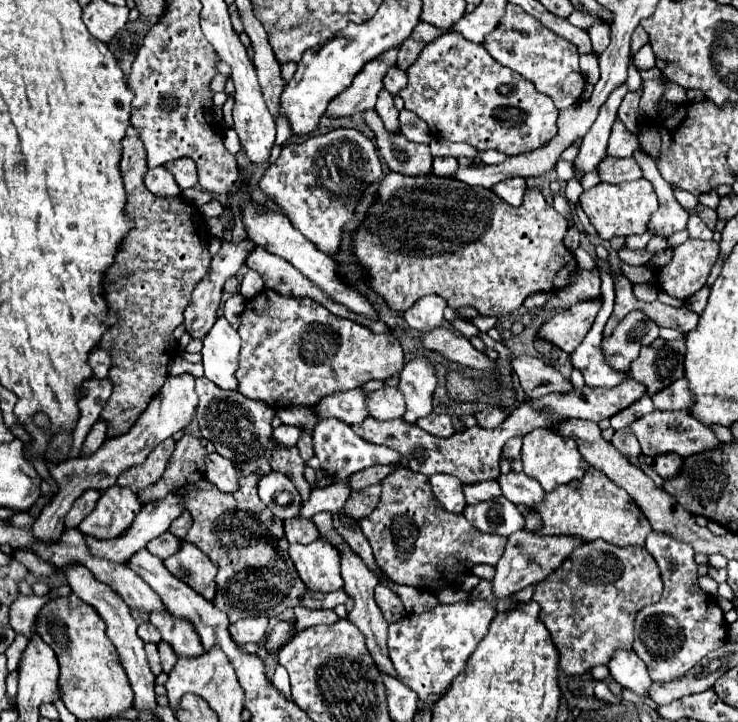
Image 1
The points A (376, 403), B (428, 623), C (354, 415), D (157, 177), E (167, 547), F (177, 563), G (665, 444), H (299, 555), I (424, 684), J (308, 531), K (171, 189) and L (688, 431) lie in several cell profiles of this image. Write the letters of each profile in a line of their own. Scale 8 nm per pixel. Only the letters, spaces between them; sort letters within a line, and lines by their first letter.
A
B I
C
D K
E
F
G L
H
J

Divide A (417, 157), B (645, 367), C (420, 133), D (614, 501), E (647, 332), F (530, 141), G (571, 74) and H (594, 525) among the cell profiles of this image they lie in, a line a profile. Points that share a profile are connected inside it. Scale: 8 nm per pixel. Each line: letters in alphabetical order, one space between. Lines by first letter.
A
B
C
D H
E
F
G

